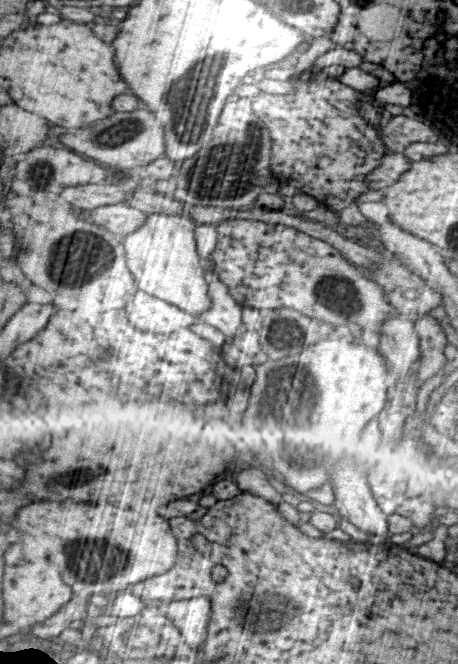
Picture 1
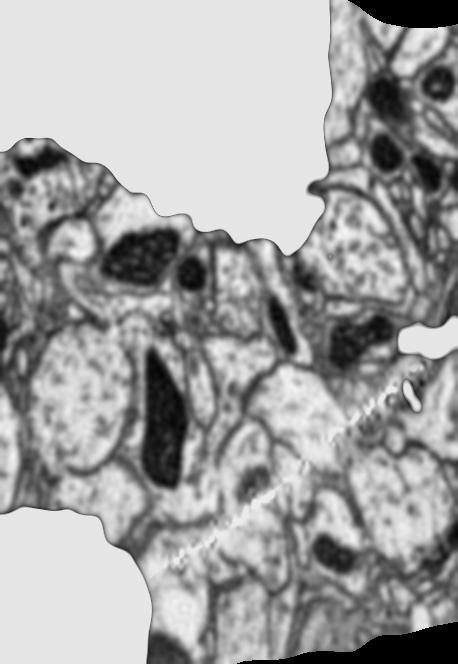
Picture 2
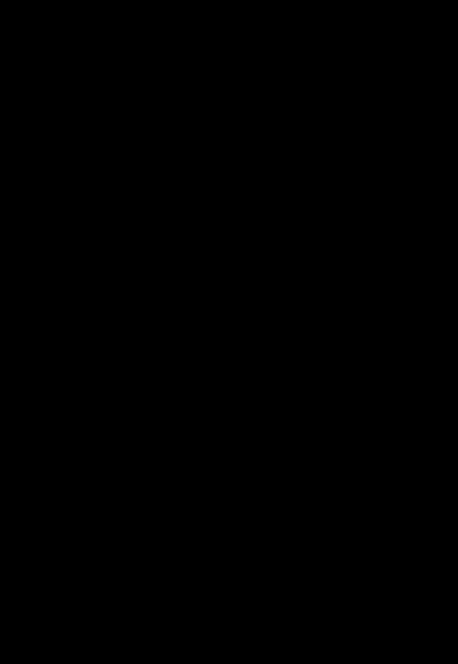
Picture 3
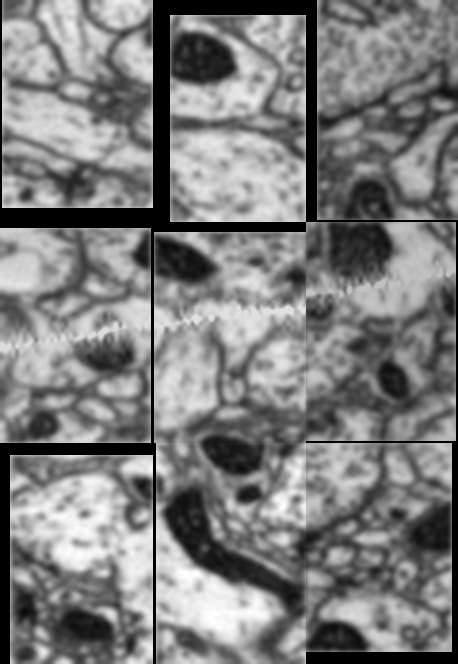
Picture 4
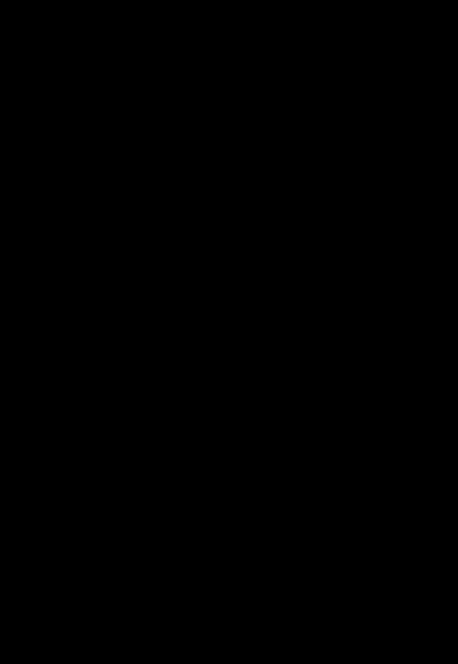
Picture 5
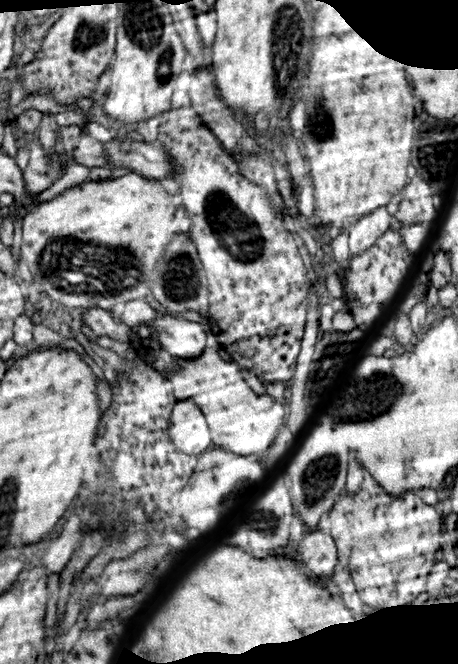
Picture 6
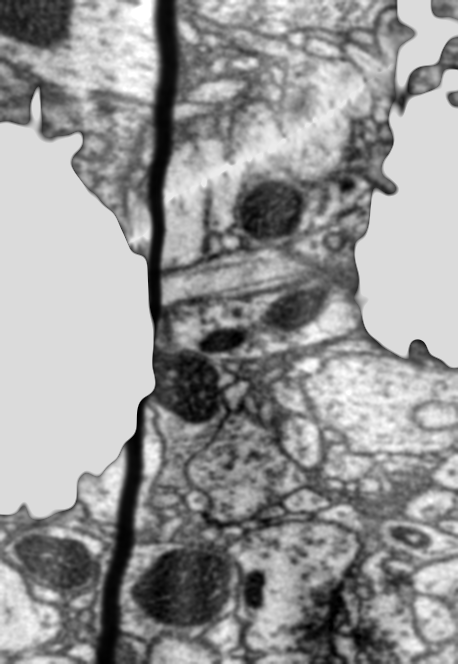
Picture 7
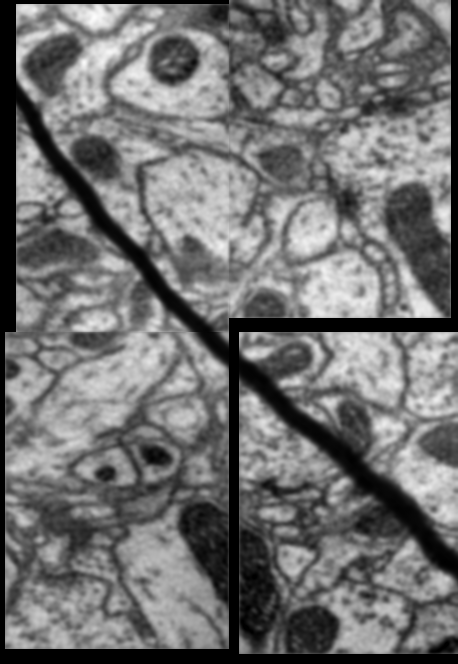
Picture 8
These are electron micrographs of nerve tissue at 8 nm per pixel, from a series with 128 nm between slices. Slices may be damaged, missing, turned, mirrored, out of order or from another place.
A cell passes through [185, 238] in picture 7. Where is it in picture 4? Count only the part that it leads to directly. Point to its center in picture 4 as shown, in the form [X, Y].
[183, 383]

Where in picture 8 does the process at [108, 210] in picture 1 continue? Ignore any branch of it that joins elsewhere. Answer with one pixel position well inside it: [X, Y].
[93, 322]

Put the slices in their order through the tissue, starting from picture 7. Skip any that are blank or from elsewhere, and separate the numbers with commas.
7, 6, 1, 4, 2, 8

